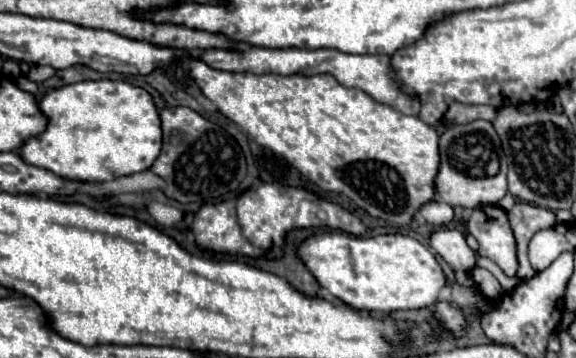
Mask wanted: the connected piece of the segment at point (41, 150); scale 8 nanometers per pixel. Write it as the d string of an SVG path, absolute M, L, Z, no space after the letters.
M81 81L49 91L39 101L41 113L47 117L47 129L35 137L29 137L19 155L25 163L47 169L57 177L71 181L111 181L117 177L147 171L161 151L161 121L153 105L151 95L125 81Z

